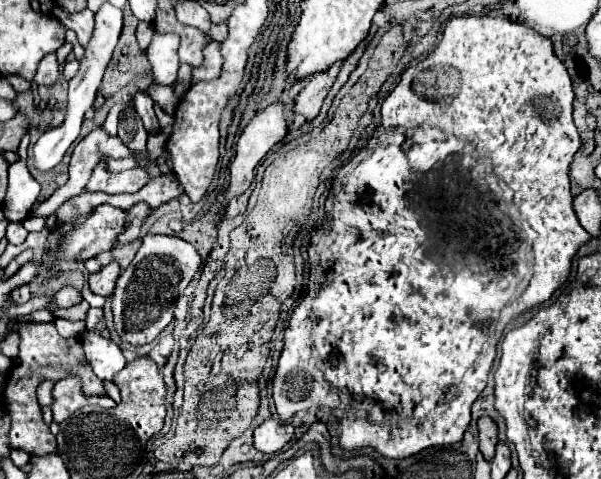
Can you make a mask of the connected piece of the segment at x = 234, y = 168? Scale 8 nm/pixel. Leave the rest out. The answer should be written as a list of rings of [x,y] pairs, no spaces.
[[[283,102],[269,104],[265,110],[259,110],[251,118],[251,122],[245,126],[243,134],[237,140],[237,152],[235,152],[235,158],[233,158],[233,162],[229,166],[229,190],[225,194],[223,206],[227,206],[233,196],[239,196],[241,192],[245,192],[249,188],[251,180],[255,178],[255,166],[267,156],[267,152],[277,142],[281,142],[287,136],[287,130],[289,130],[289,124],[287,124],[287,118],[285,118],[285,104]]]

